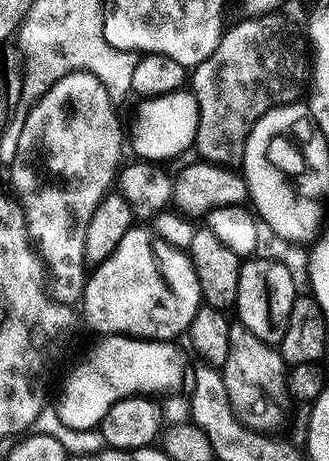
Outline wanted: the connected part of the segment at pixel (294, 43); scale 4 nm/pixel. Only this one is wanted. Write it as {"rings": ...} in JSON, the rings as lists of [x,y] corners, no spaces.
{"rings":[[[278,16],[243,17],[234,27],[227,29],[218,41],[217,48],[199,66],[193,67],[194,86],[192,93],[198,101],[198,127],[196,128],[197,157],[215,162],[218,166],[238,168],[248,144],[248,136],[260,120],[270,111],[271,106],[280,106],[287,102],[297,102],[303,97],[308,86],[308,42],[298,30],[293,30]]]}

